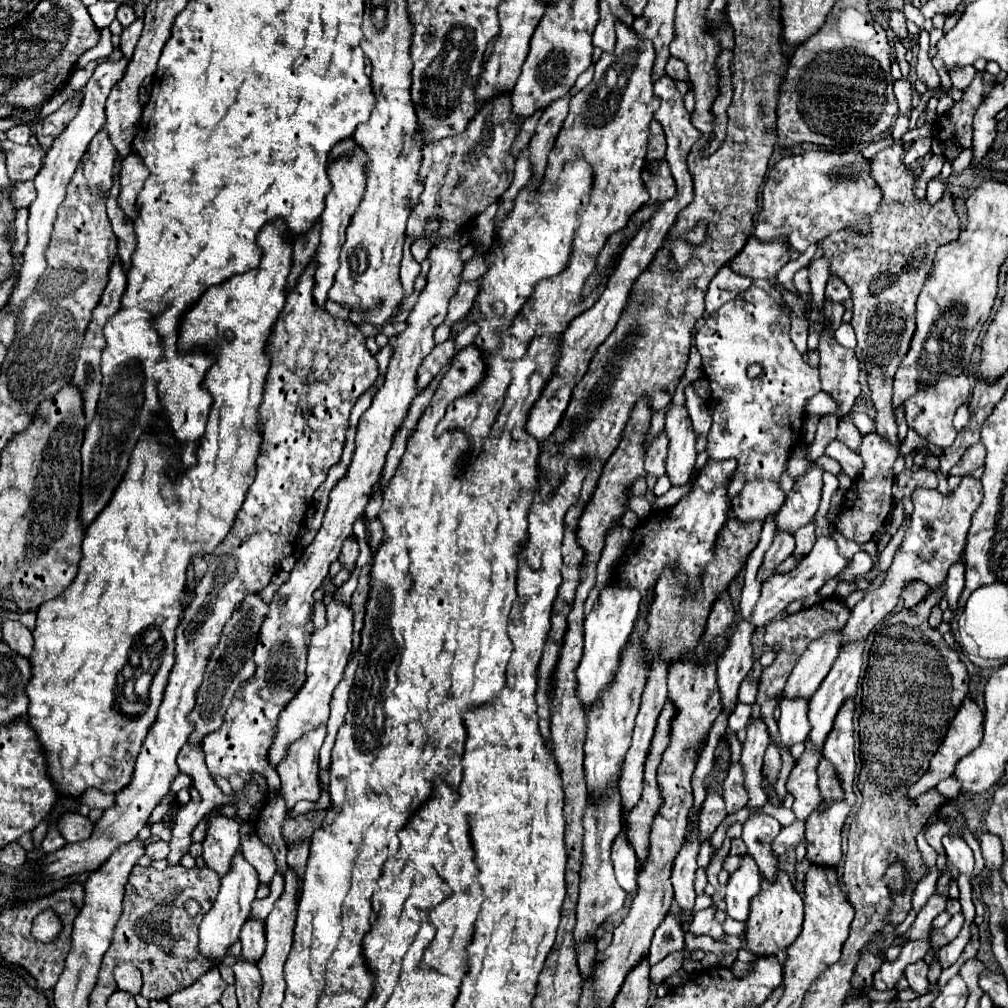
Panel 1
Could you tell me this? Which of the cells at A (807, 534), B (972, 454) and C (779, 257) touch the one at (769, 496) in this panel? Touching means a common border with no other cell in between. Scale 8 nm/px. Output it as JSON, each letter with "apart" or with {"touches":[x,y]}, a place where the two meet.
{"A":"apart","B":"apart","C":"apart"}

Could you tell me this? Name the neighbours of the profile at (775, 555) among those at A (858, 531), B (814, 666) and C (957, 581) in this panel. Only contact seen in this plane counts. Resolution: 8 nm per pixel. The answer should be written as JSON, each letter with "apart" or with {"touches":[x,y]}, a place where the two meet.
{"A":"apart","B":"apart","C":"apart"}

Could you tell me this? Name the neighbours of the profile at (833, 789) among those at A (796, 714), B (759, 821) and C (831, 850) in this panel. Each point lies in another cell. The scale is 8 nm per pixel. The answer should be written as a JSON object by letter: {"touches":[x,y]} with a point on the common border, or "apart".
{"A":"apart","B":"apart","C":{"touches":[833,800]}}

